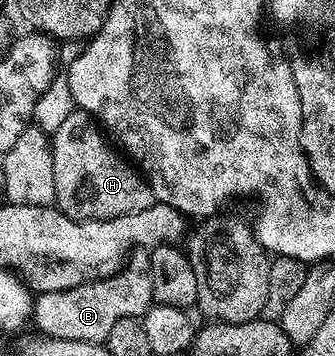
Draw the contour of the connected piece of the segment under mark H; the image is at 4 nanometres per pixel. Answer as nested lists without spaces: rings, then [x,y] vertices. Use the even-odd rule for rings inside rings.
[[[75,108],[51,134],[54,199],[57,208],[78,221],[102,221],[105,217],[115,217],[121,213],[131,213],[152,207],[156,203],[154,192],[145,177],[106,143],[107,138],[97,126],[88,127],[91,121],[90,114]]]

